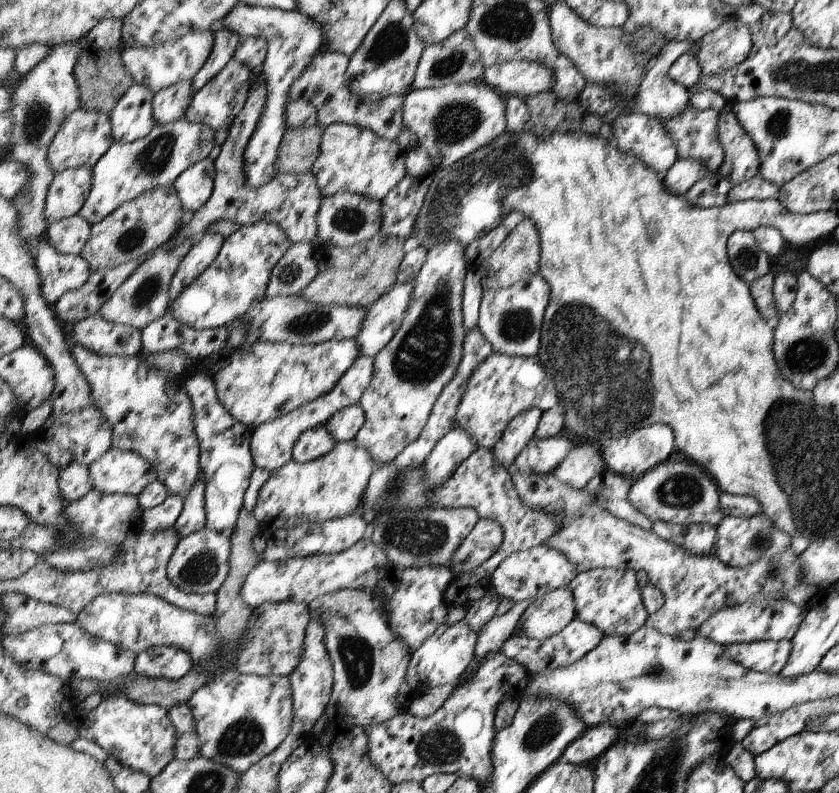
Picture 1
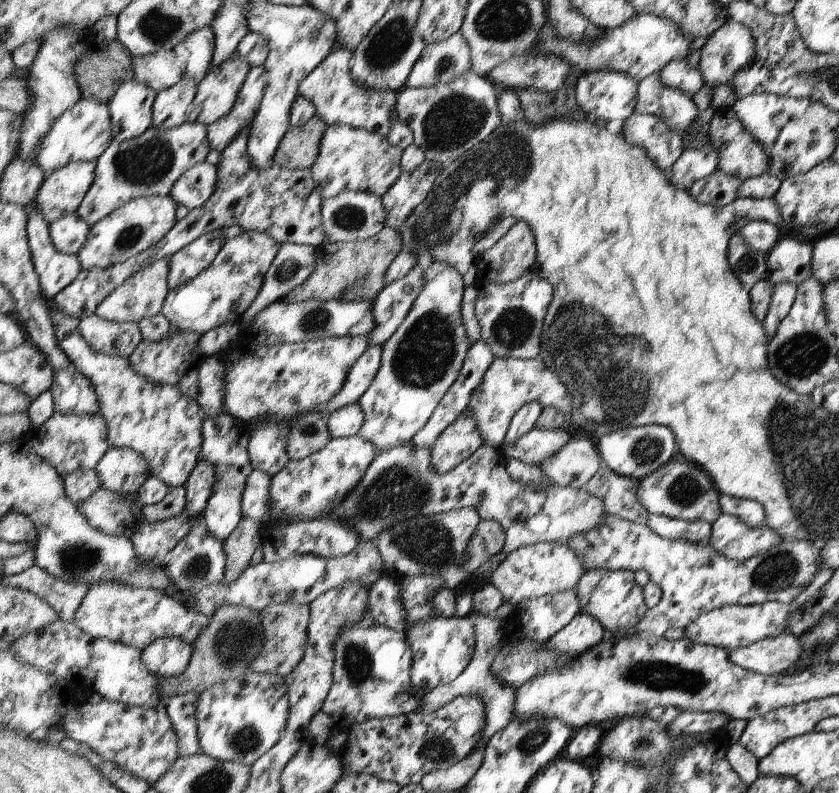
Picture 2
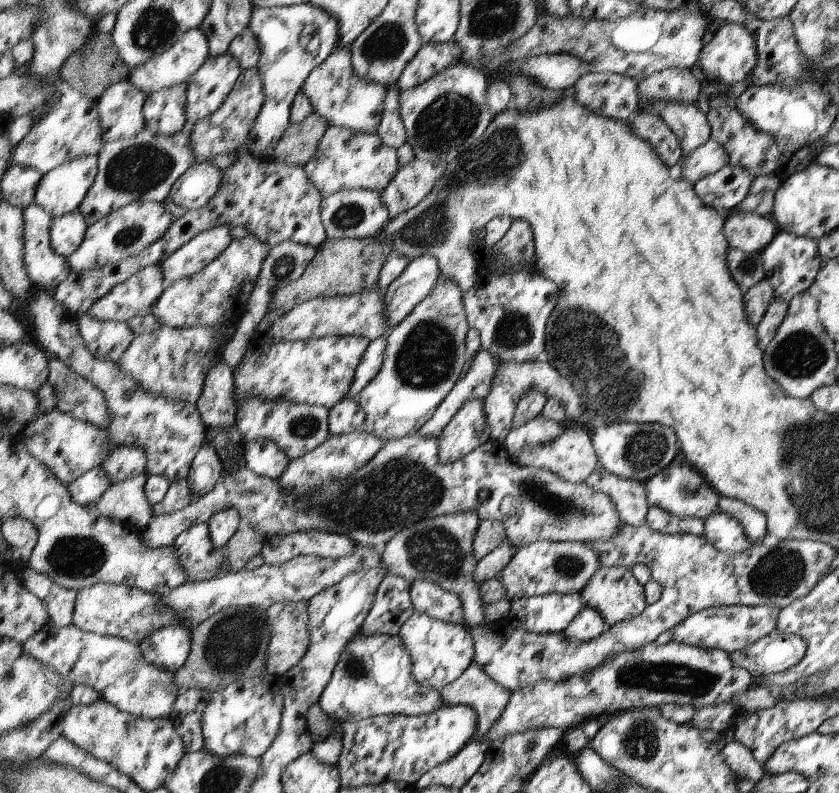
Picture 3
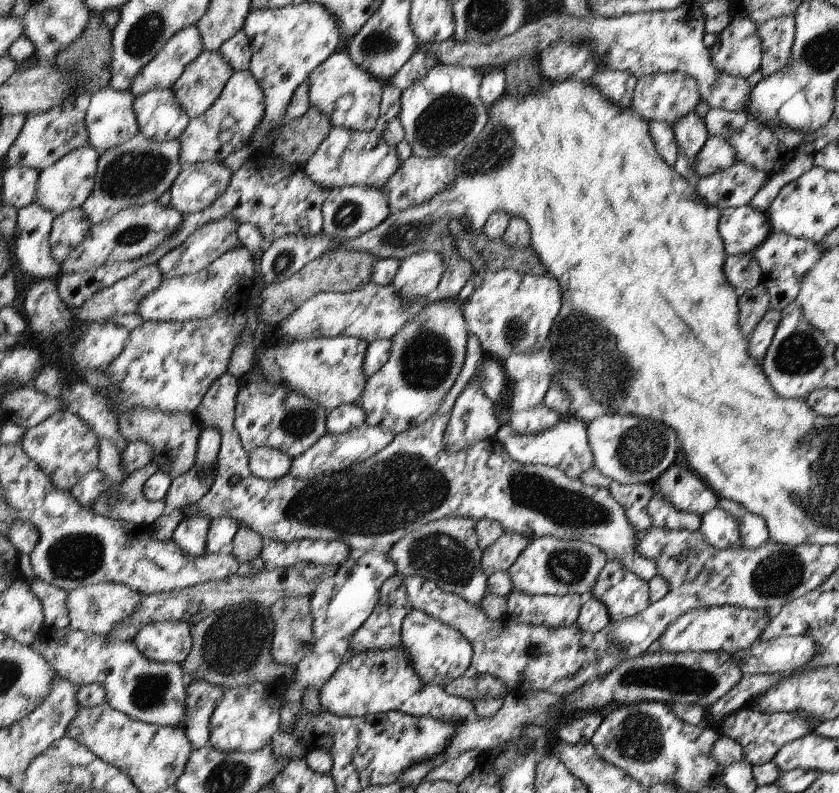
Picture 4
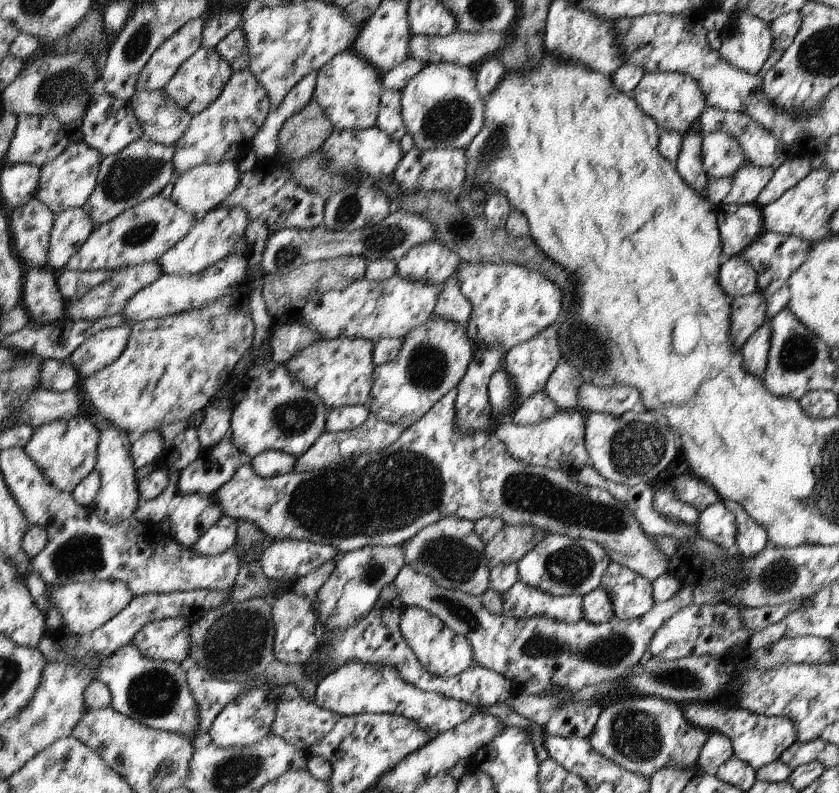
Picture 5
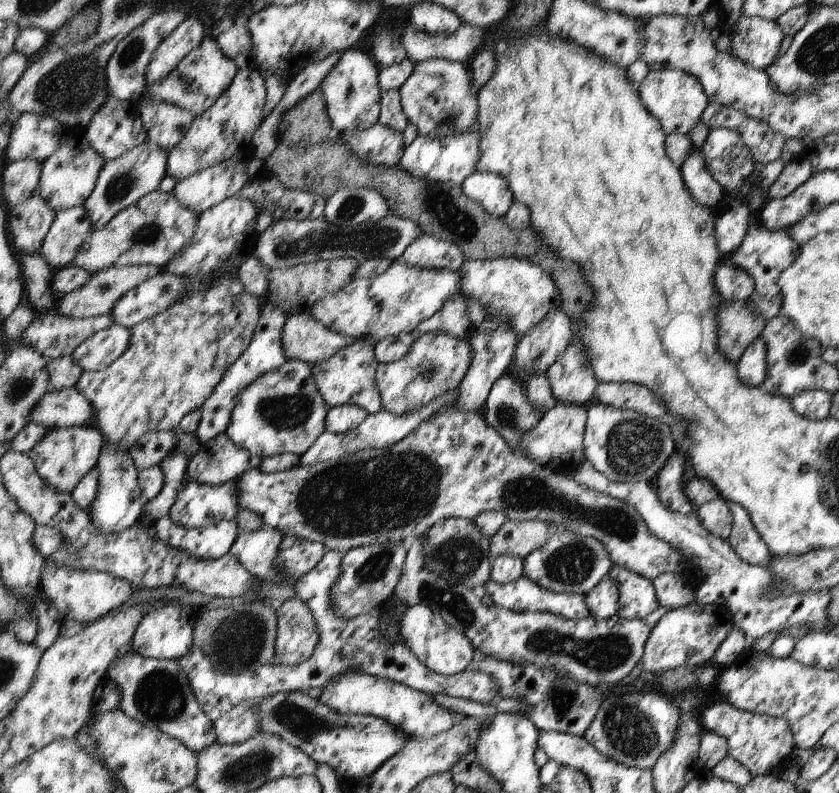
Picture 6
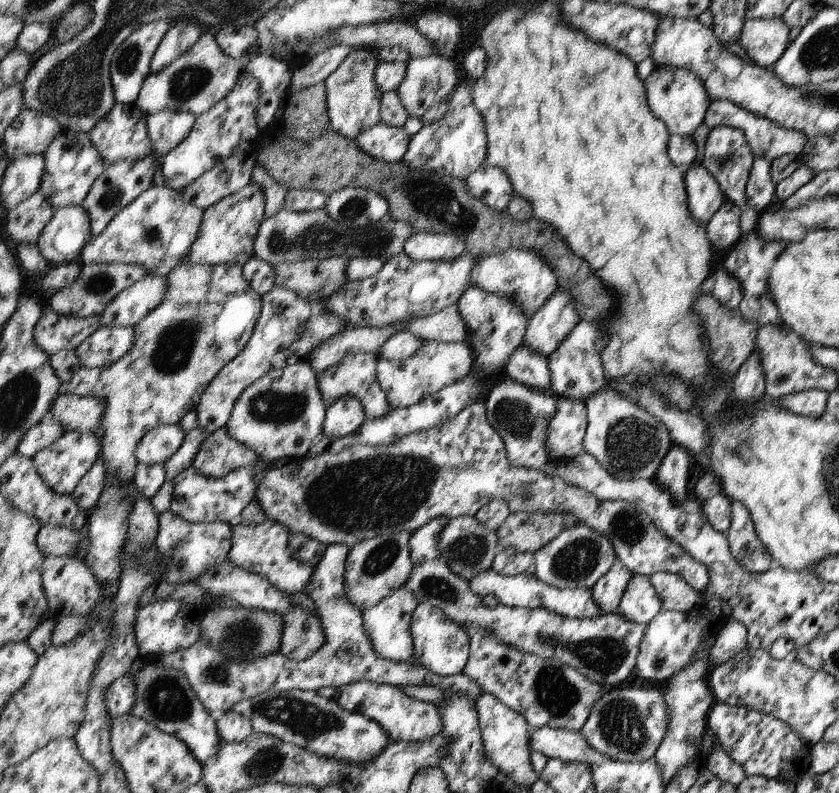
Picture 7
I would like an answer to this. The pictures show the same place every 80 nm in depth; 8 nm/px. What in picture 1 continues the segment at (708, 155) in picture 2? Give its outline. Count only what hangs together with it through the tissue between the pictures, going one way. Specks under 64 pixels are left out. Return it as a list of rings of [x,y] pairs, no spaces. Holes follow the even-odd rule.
[[[677,160],[677,162],[663,175],[664,188],[670,194],[686,196],[688,190],[708,174],[708,168],[702,160]]]

